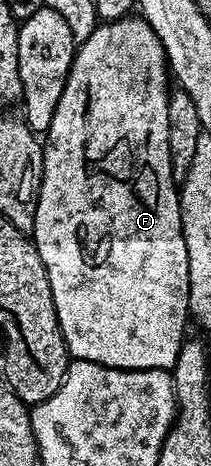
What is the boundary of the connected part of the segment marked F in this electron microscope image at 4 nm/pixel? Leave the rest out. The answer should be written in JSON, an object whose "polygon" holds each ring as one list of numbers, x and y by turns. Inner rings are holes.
{"polygon":[[125,17,123,19,113,19,111,21,101,22,95,29,94,33,90,33,90,37,84,39,76,48,76,56,72,59,72,71,68,75,66,81,66,89,62,93,61,100,58,101,58,109,54,109,54,121,50,121,50,129,46,132,46,142,44,143,44,176,42,177,42,185,40,186,40,196,38,197,38,209,36,210,36,224,30,232,31,238,34,240,38,253,42,257,42,265,48,274,50,281,50,289,54,297,54,309,58,317,58,325,60,332,64,338,64,343,68,346,68,353,72,359,81,359,82,361,94,361,101,363,107,367,116,367,120,371,137,371,138,369,162,369,168,371,175,367,178,361,178,353,186,342,184,330,190,324,190,316,188,313,188,298,190,297,190,269,188,268,188,246,184,240,184,226,182,225,182,217,180,216,180,193,178,184,172,178,172,162,170,161,170,113,168,112,168,96,170,94,170,86,168,87,168,79,170,83,170,72,168,69,168,58,164,55,164,46,162,41,158,41,158,37,154,33,154,29,148,24,143,17]]}

